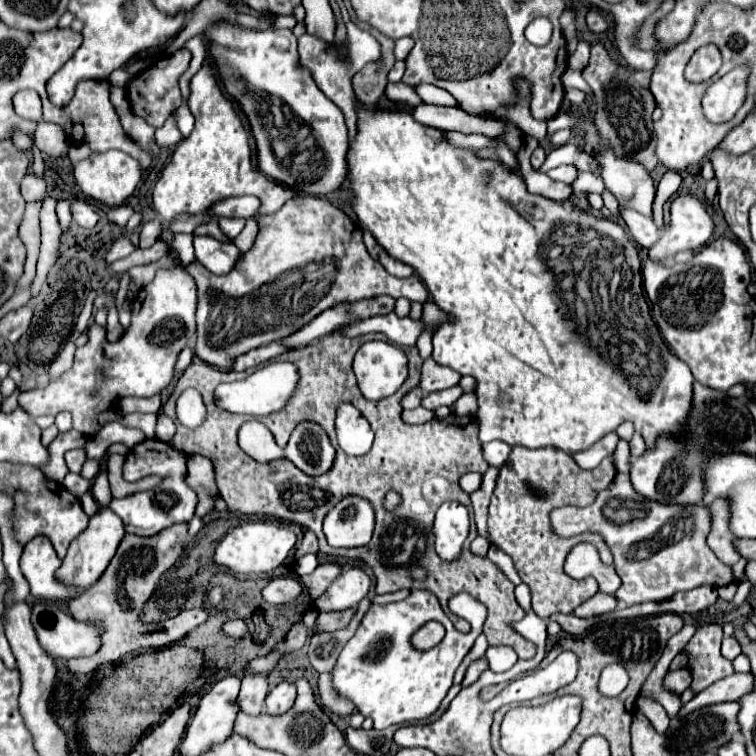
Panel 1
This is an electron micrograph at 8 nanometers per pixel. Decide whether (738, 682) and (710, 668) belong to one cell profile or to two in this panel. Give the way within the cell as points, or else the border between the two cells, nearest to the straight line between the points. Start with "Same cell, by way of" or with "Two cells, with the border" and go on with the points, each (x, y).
Two cells, with the border (694, 694), (700, 693), (703, 689), (710, 687), (721, 679), (730, 677), (734, 672)

